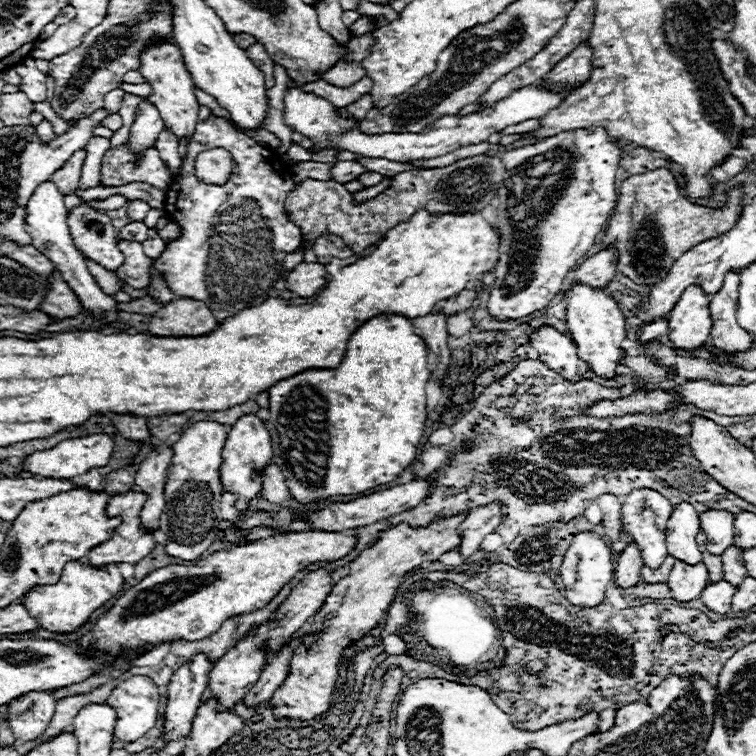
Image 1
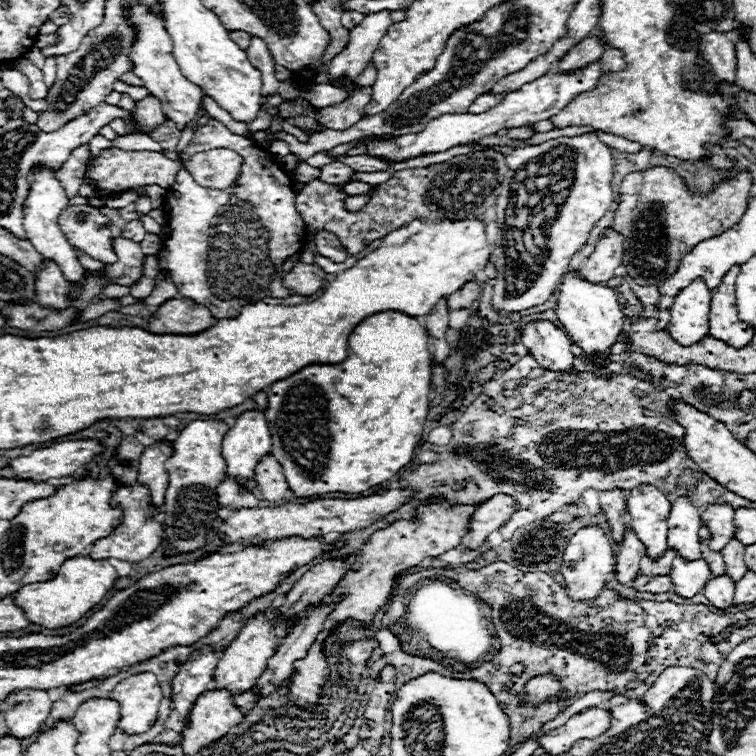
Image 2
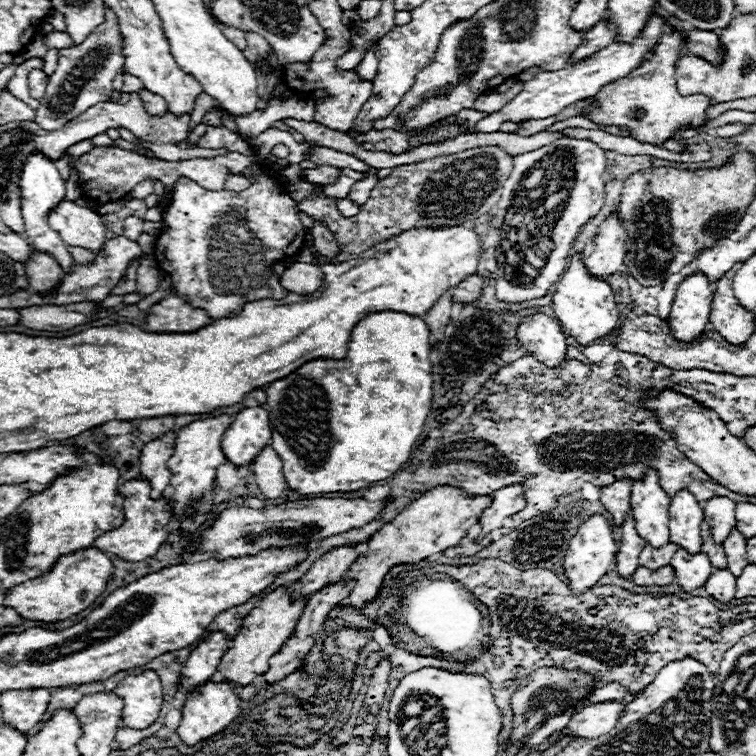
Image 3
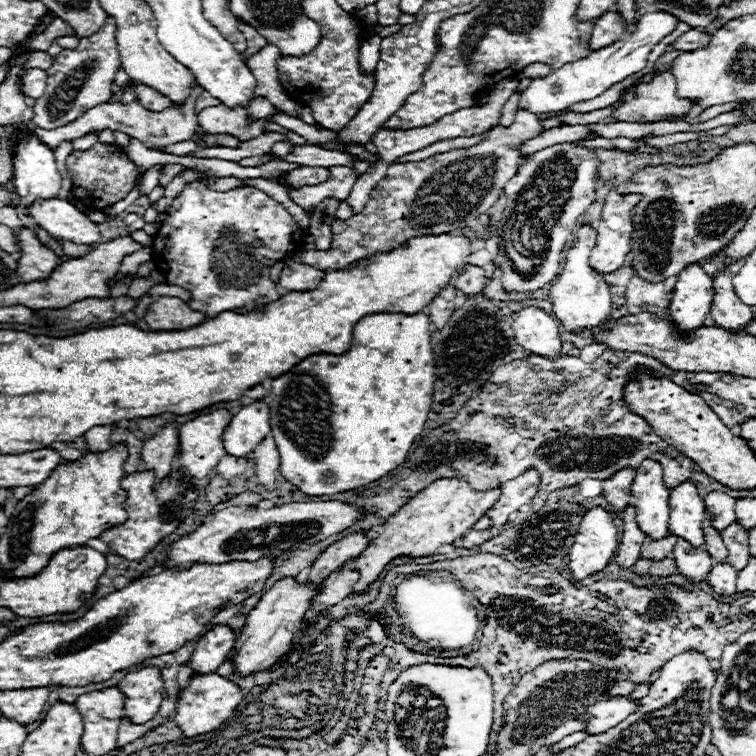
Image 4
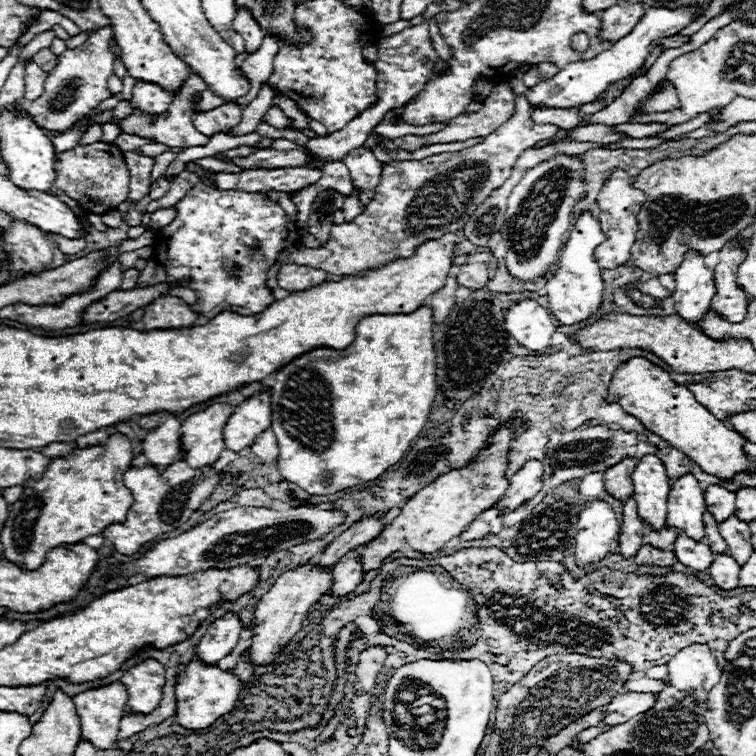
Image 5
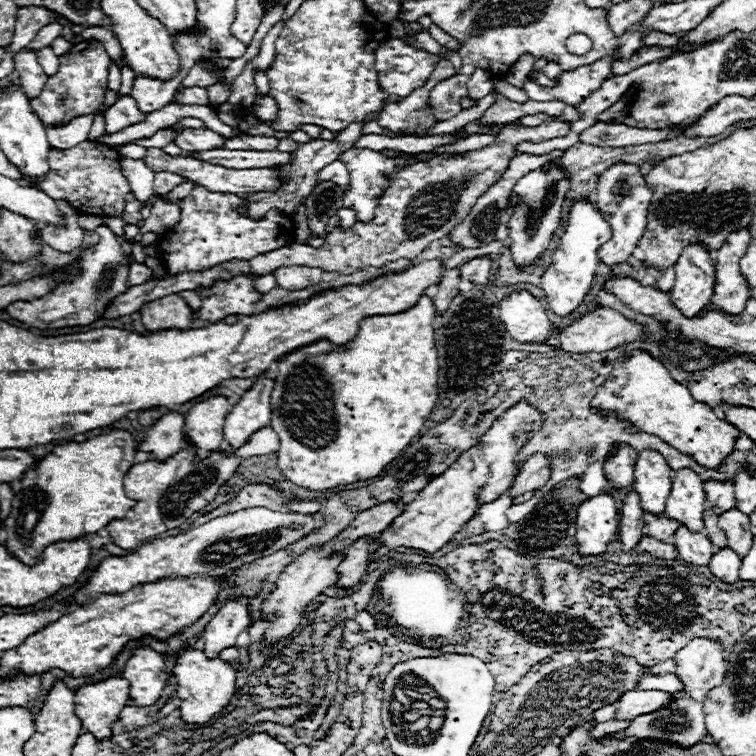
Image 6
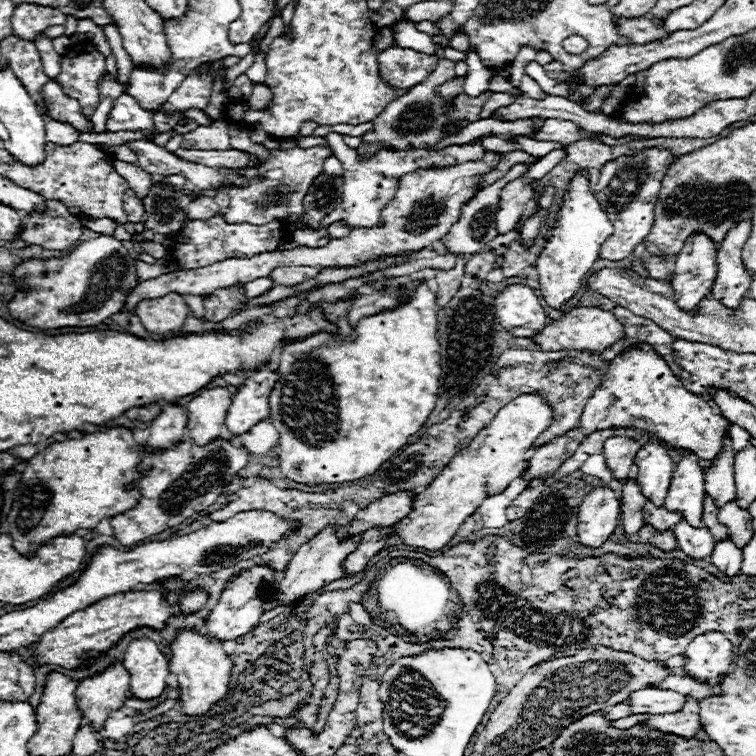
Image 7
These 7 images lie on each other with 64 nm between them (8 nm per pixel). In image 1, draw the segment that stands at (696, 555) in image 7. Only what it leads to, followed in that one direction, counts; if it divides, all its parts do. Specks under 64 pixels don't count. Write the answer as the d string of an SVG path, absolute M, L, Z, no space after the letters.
M676 560L668 578L668 588L678 602L690 602L698 598L700 592L706 588L706 584L708 584L708 570L704 564L690 566L682 564L680 560Z

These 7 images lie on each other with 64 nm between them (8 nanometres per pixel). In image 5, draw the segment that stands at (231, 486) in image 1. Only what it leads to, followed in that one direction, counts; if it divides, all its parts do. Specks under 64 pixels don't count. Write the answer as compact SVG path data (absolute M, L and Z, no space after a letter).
M262 390L260 394L244 400L236 406L236 412L230 416L224 428L224 444L232 452L242 452L254 440L270 428L270 392Z

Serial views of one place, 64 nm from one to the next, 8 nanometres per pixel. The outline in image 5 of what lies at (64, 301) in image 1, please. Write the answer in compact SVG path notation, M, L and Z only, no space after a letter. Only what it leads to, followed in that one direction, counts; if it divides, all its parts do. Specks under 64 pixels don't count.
M16 220L10 228L2 232L2 246L10 254L12 270L30 274L40 274L52 262L52 244L46 234L26 222Z

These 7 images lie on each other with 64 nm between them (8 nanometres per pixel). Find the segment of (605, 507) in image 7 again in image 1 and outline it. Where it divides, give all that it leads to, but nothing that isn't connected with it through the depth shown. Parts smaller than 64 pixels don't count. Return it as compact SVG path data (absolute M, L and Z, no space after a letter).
M582 532L572 540L572 546L566 550L566 556L562 560L560 578L564 582L564 596L570 604L580 608L594 608L602 604L606 586L614 580L614 564L612 564L612 552L608 544L594 532Z

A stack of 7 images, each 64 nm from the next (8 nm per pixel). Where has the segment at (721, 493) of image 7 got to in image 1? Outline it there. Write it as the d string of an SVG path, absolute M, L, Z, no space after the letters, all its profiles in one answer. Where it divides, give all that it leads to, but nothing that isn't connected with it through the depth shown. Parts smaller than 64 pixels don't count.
M708 510L700 516L702 532L706 532L708 542L706 550L714 556L720 556L734 542L734 514L722 510Z

